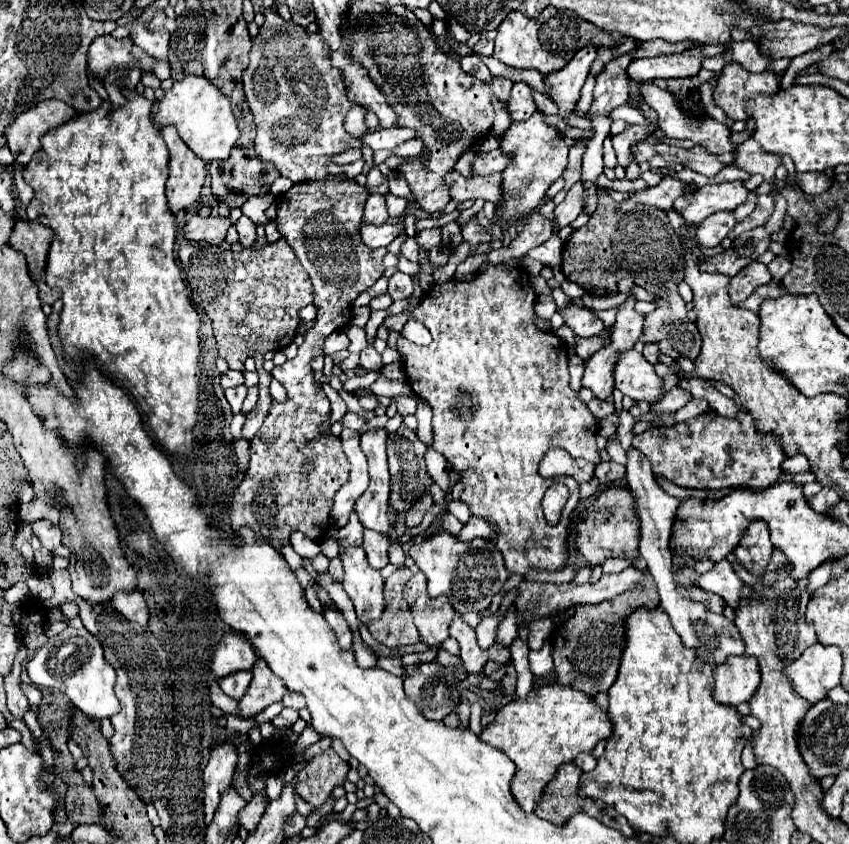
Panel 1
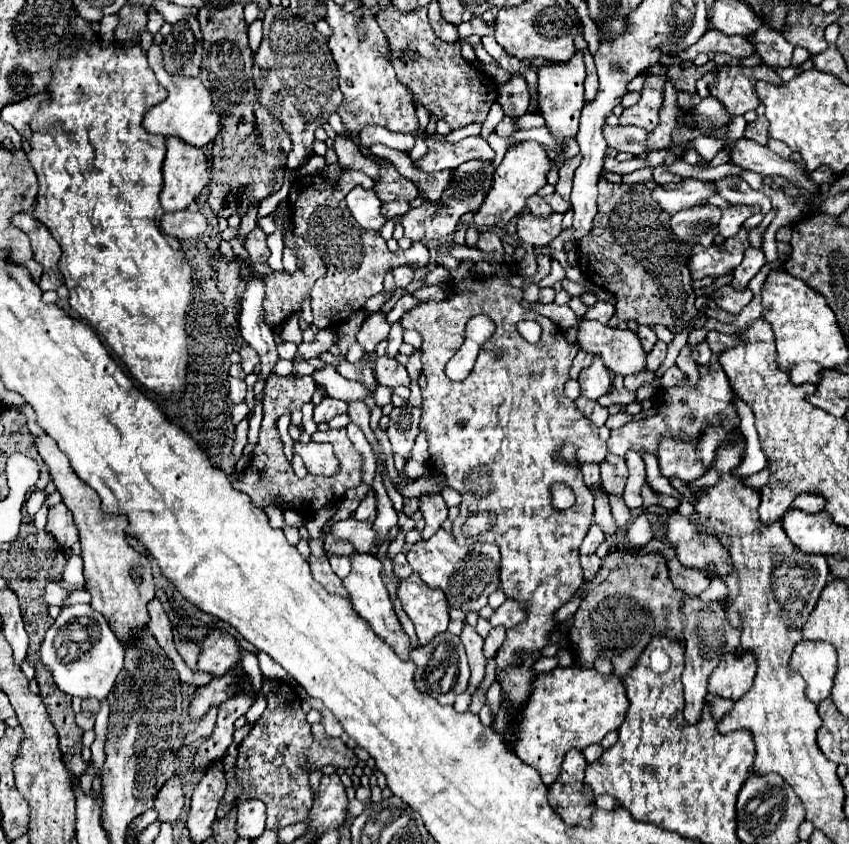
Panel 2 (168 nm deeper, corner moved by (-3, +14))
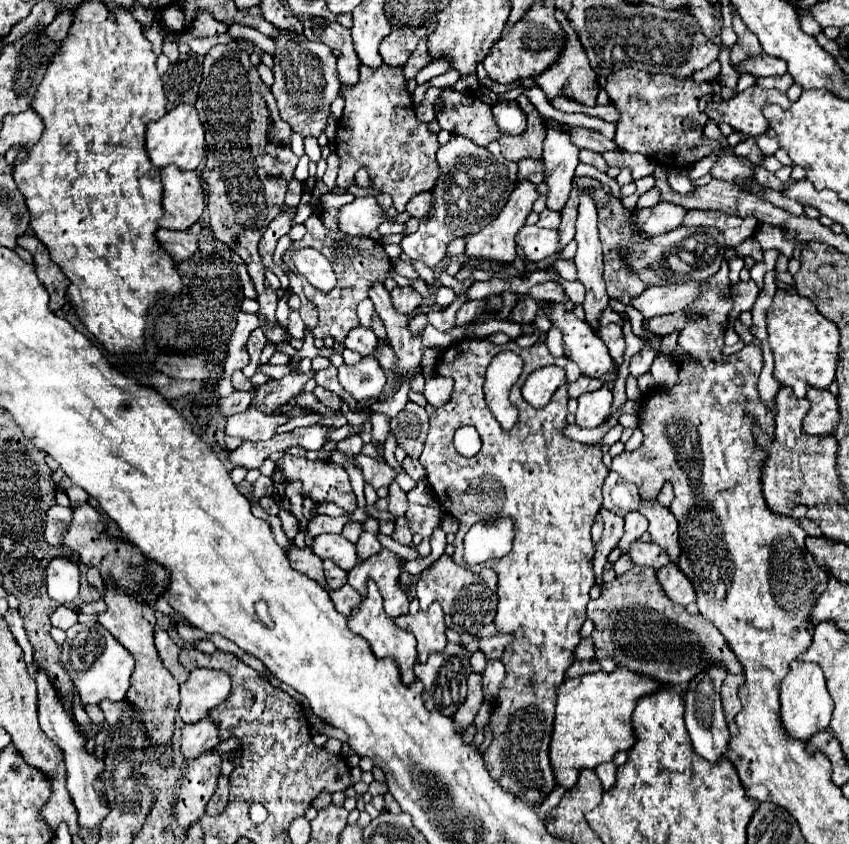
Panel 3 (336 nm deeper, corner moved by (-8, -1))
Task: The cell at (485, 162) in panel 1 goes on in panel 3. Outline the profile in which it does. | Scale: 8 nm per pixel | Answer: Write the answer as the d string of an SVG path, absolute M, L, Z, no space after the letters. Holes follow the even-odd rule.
M360 64L358 70L358 84L340 88L340 96L344 98L346 106L338 122L336 136L336 154L340 156L336 186L352 186L356 170L366 166L374 188L390 194L394 208L404 212L404 206L414 194L436 188L442 176L436 160L440 144L432 132L414 132L420 122L414 116L414 102L406 88L402 66L382 64L380 68L368 68Z

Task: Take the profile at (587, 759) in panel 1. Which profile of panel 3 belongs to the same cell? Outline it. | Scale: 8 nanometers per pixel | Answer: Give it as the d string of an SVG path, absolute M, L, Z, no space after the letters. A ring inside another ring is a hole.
M614 762L600 764L598 768L594 768L594 772L596 772L596 776L600 778L604 790L612 788L612 784L614 784L614 780L616 780L616 764L614 764Z

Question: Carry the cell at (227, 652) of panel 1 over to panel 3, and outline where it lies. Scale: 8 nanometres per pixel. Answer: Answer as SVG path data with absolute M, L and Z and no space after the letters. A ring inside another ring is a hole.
M196 668L190 672L184 686L180 686L180 718L186 724L194 724L202 720L212 708L222 704L230 694L230 676L222 670L210 670L210 668Z

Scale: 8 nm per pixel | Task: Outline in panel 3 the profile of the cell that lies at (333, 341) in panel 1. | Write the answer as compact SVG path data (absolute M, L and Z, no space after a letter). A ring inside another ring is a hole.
M310 370L310 372L306 372L306 374L302 374L302 372L296 372L296 374L290 372L290 374L286 374L286 376L280 378L280 380L266 382L266 384L258 390L256 400L254 400L252 404L254 404L258 410L262 410L262 412L274 414L276 408L282 406L282 404L286 404L292 396L296 396L296 394L304 388L304 384L314 378L314 374L316 374L314 370Z

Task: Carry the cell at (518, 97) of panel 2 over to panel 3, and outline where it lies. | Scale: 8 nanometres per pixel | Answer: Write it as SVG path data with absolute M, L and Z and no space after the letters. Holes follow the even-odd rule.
M510 100L510 102L500 102L492 106L492 112L496 116L498 128L504 134L522 134L526 130L526 114L524 110L518 106L518 102Z

